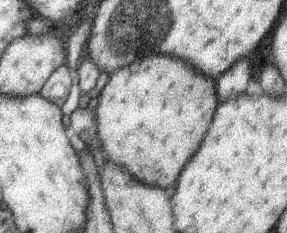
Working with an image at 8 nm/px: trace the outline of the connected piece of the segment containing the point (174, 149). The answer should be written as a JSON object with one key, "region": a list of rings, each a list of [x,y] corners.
{"region":[[[147,55],[110,75],[95,111],[96,137],[106,161],[119,165],[133,179],[150,186],[176,187],[178,177],[201,143],[219,105],[216,81],[199,73],[191,63],[169,55]]]}

